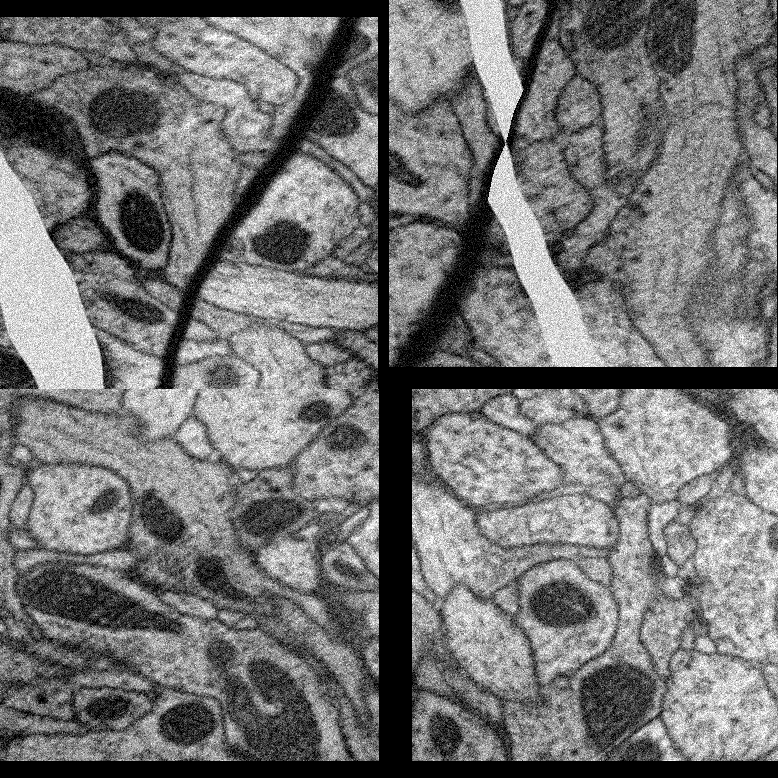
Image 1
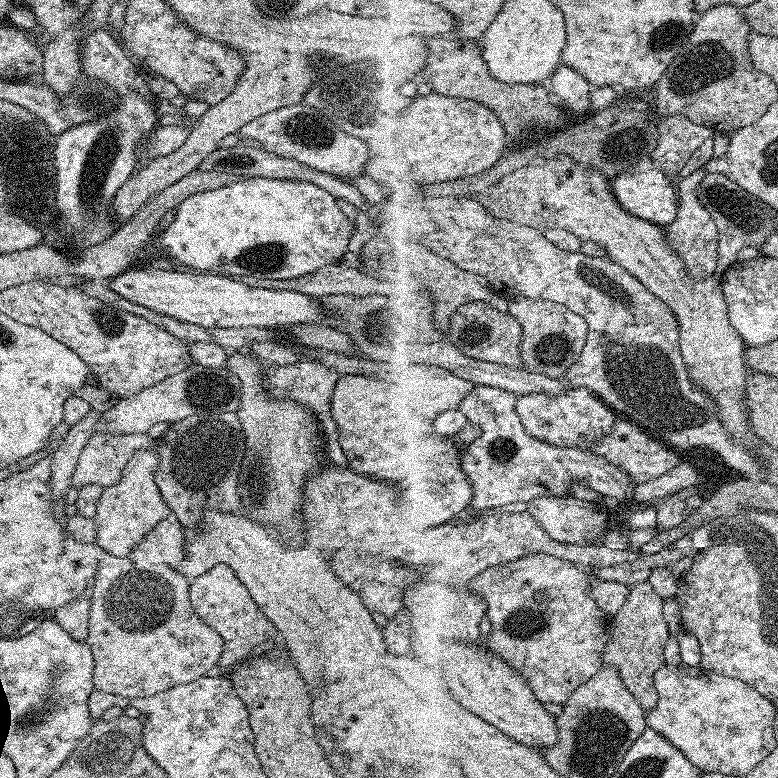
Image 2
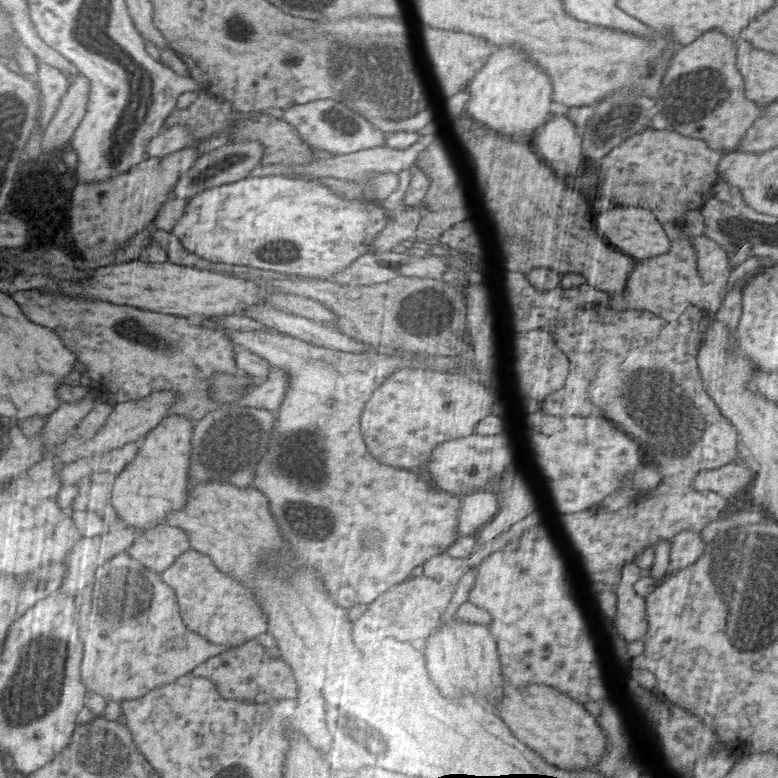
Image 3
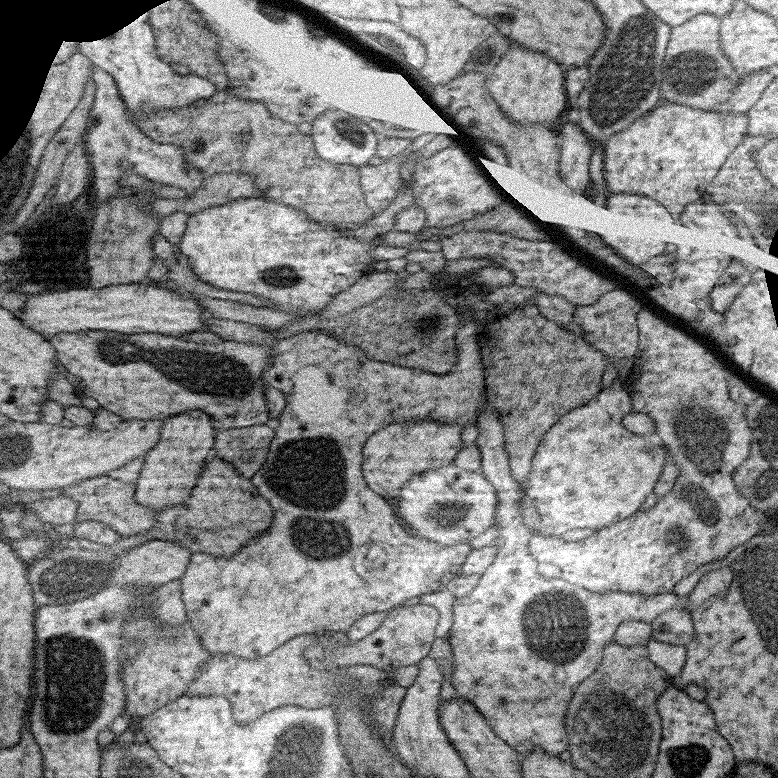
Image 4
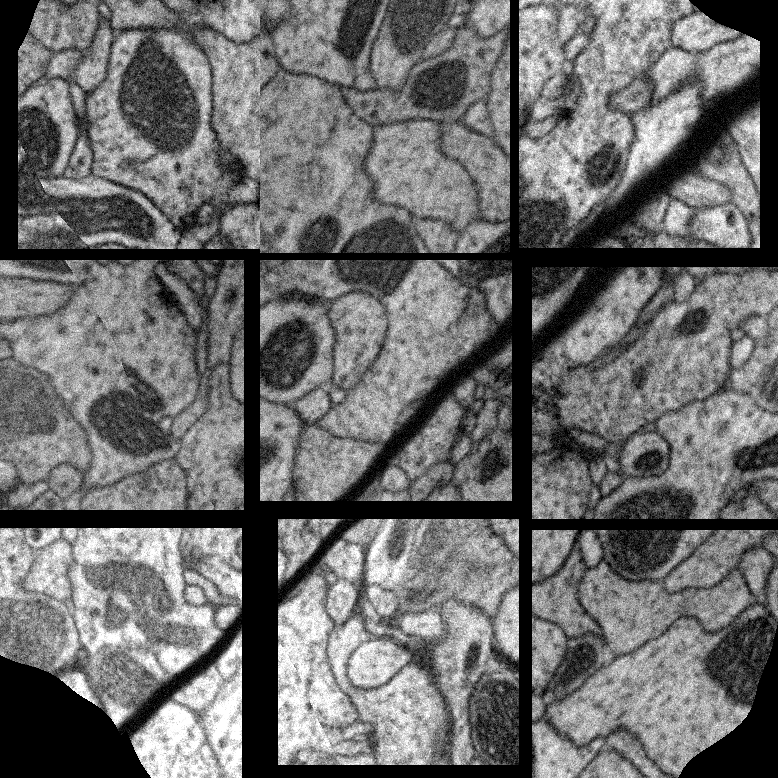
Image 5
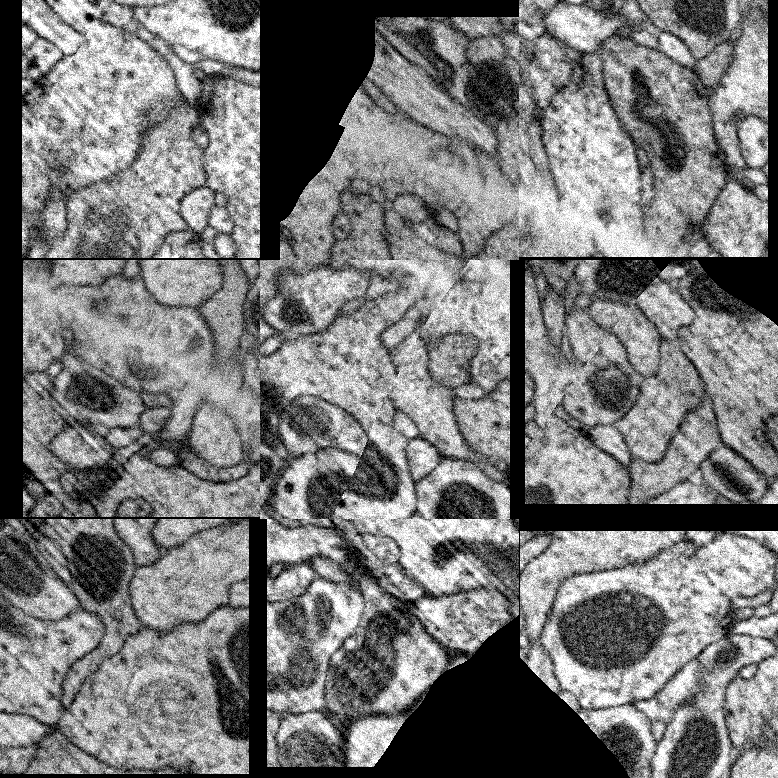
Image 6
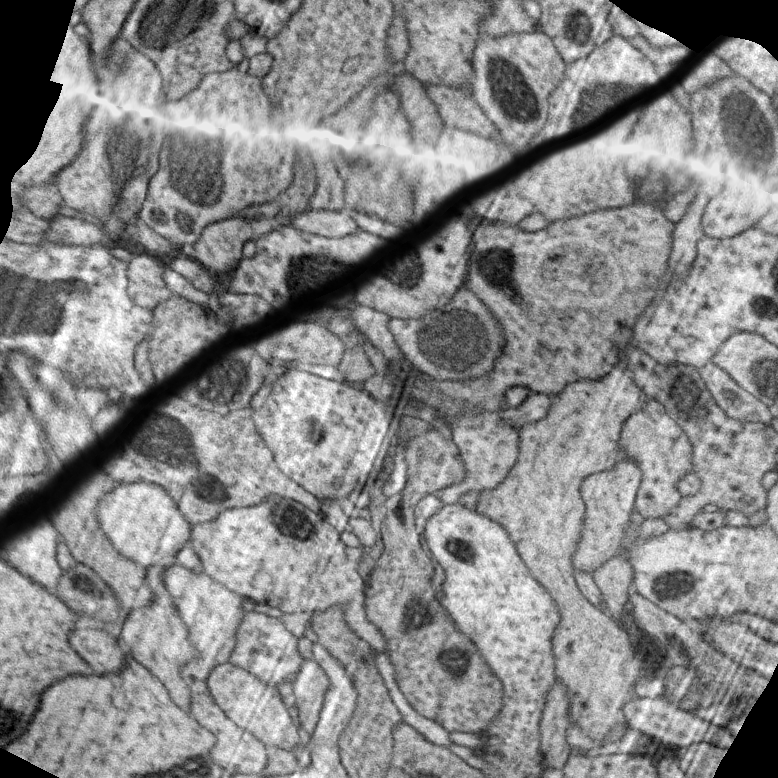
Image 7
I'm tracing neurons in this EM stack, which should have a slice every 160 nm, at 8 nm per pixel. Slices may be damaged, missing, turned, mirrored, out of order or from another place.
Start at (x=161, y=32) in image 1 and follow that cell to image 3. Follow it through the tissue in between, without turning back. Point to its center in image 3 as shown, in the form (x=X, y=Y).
(x=240, y=50)

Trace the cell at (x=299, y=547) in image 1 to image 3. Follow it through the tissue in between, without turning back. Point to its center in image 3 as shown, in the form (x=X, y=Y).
(x=631, y=230)

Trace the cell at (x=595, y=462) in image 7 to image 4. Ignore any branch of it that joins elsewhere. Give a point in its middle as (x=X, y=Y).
(x=225, y=512)

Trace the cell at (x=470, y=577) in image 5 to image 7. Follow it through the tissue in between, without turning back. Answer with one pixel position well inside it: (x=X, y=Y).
(x=157, y=639)

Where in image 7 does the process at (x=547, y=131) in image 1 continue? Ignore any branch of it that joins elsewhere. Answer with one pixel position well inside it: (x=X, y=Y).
(x=609, y=497)

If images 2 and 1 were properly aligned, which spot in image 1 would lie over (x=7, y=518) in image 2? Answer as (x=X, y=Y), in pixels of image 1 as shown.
(x=407, y=110)

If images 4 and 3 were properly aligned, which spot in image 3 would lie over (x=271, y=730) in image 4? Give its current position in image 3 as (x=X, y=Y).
(x=254, y=722)

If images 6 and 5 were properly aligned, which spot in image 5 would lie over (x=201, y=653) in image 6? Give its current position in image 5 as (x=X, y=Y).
(x=368, y=205)

